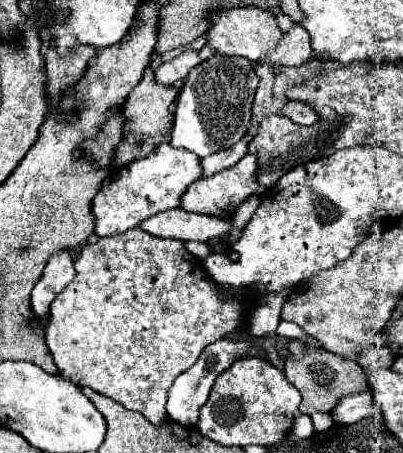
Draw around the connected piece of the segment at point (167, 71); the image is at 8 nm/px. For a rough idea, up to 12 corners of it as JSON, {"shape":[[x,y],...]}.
{"shape":[[184,51],[154,71],[154,81],[172,85],[200,63],[198,51]]}

